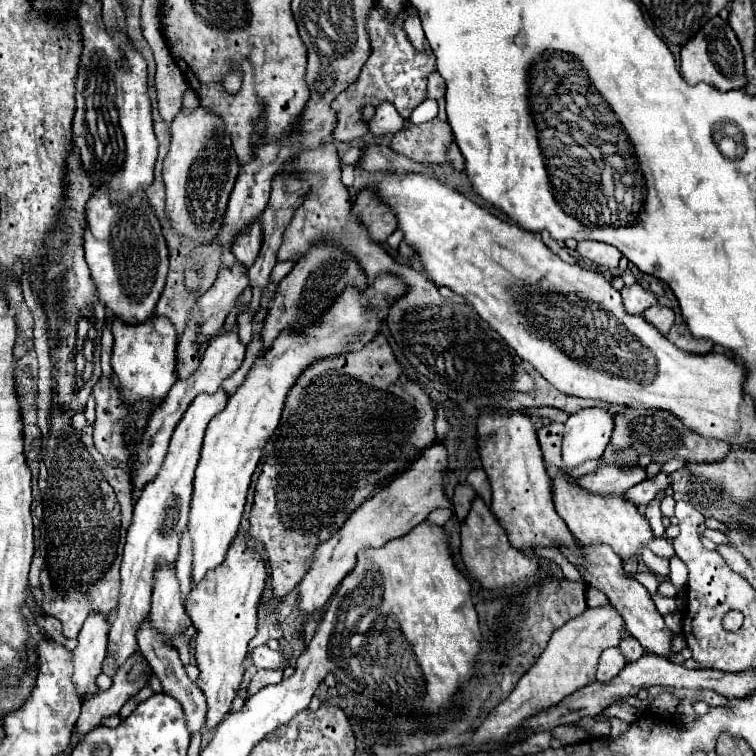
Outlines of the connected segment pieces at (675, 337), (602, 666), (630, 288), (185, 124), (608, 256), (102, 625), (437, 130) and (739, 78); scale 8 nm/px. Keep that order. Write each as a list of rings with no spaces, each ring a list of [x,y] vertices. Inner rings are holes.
[[[680,323],[680,325],[672,325],[670,333],[666,335],[674,345],[678,345],[680,349],[686,349],[686,351],[692,351],[692,353],[708,353],[712,351],[712,341],[698,341],[695,339],[688,329],[686,323]]]
[[[608,647],[600,655],[596,679],[598,681],[610,681],[612,677],[616,677],[620,673],[620,669],[624,665],[626,665],[626,661],[624,661],[624,655],[620,653],[620,649],[618,647]]]
[[[638,281],[634,285],[624,285],[620,293],[628,313],[644,313],[644,309],[658,301],[658,297]]]
[[[200,103],[194,111],[180,111],[172,121],[172,145],[164,159],[166,211],[180,235],[194,237],[198,243],[212,241],[224,221],[228,197],[240,173],[240,163],[224,133],[224,121],[218,113],[206,111]]]
[[[578,241],[576,253],[596,265],[610,267],[610,269],[616,269],[618,261],[622,257],[622,253],[616,247],[612,247],[608,243],[598,243],[598,241]]]
[[[92,611],[78,633],[78,647],[74,649],[74,673],[72,681],[80,697],[96,693],[96,677],[102,673],[102,661],[106,657],[110,623],[102,613]]]
[[[438,117],[422,123],[408,125],[392,137],[392,149],[418,163],[448,163],[446,149],[452,141],[452,129]]]
[[[718,15],[712,17],[712,21],[708,21],[708,25],[704,25],[696,33],[696,39],[682,45],[680,61],[682,61],[682,65],[680,65],[682,77],[688,83],[708,83],[720,91],[744,89],[744,85],[746,85],[744,55],[742,55],[740,43],[738,43],[734,31],[730,29],[730,25],[724,19],[720,19]]]

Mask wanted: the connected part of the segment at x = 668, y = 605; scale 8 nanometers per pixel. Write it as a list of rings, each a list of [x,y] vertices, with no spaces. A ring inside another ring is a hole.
[[[658,591],[652,595],[652,601],[654,601],[656,609],[658,609],[662,615],[666,615],[666,613],[676,613],[676,611],[678,611],[674,599],[672,599],[672,597],[664,597],[664,595],[660,595]]]

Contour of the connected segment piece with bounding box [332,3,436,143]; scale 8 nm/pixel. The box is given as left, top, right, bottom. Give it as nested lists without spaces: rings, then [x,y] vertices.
[[[378,3],[372,7],[372,13],[368,15],[368,21],[366,21],[372,53],[364,69],[360,71],[358,81],[354,81],[348,89],[344,89],[344,93],[340,93],[340,97],[336,97],[336,101],[332,103],[332,109],[336,109],[336,129],[332,131],[332,135],[336,141],[348,143],[368,133],[368,121],[364,121],[360,113],[364,105],[376,107],[380,105],[380,101],[388,101],[396,107],[400,117],[410,119],[410,113],[426,99],[428,75],[436,71],[436,57],[430,51],[430,47],[426,51],[416,51],[412,43],[408,43],[408,37],[402,25],[410,13],[412,13],[412,7],[410,9],[404,7],[400,15],[396,15],[394,21],[390,23],[388,13],[380,9]]]

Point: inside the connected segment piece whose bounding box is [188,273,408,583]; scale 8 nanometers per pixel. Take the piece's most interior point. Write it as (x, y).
(235, 439)

